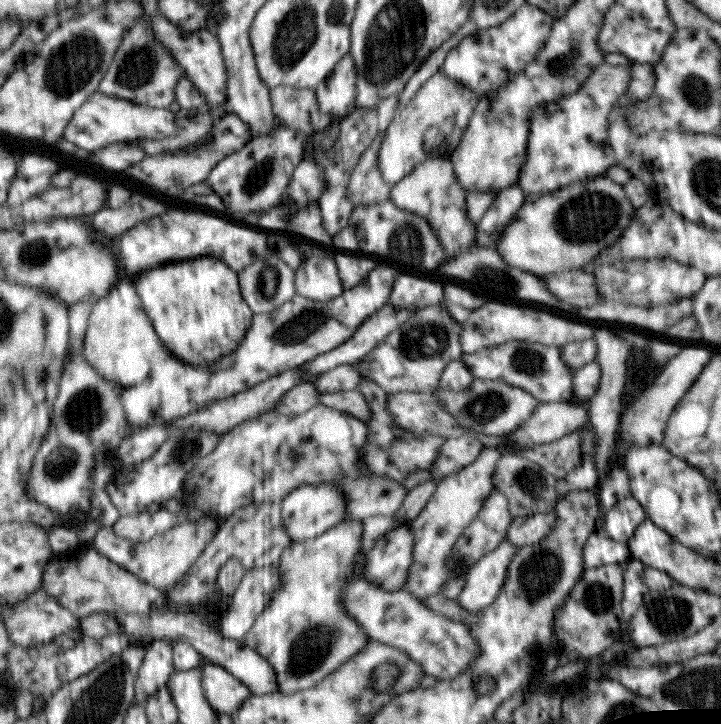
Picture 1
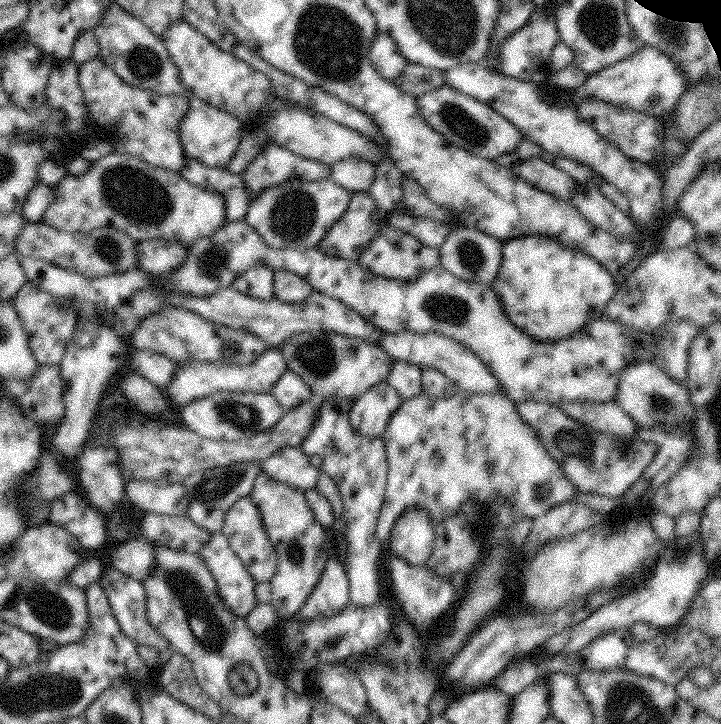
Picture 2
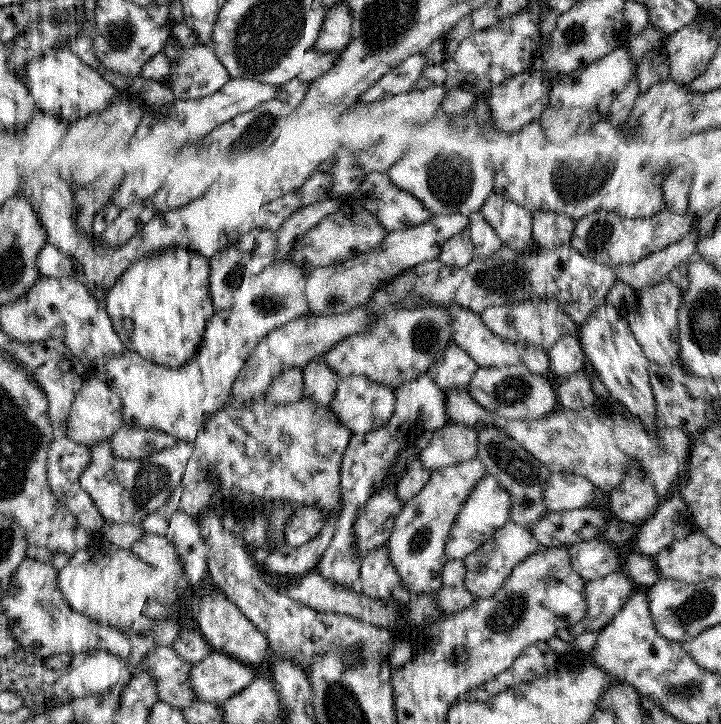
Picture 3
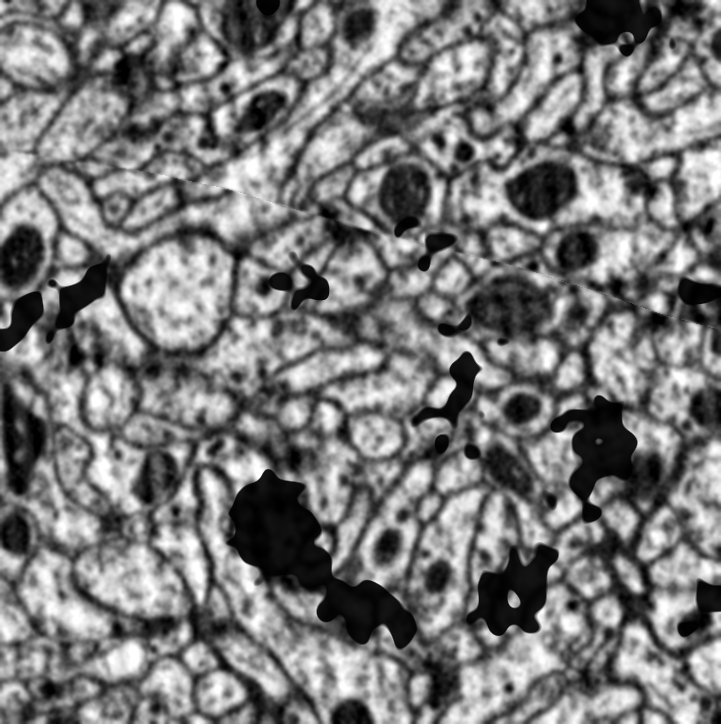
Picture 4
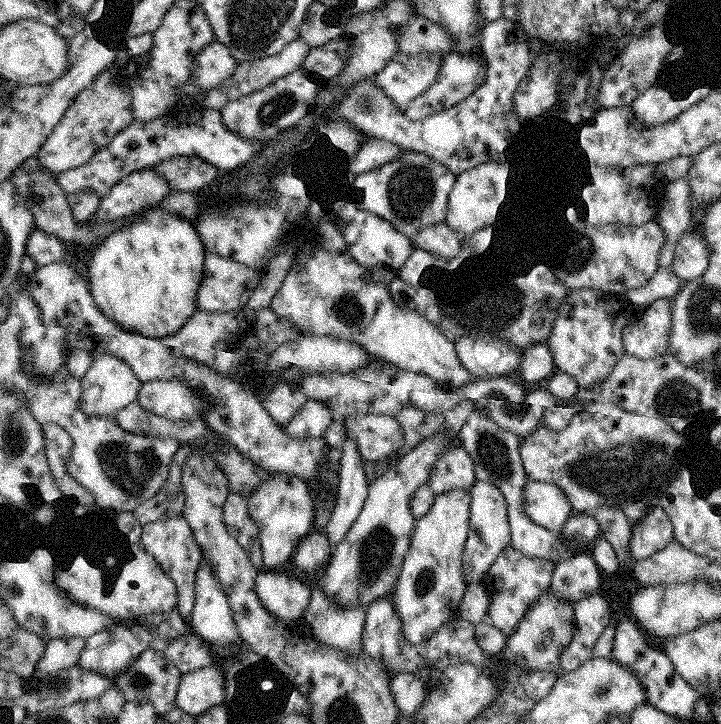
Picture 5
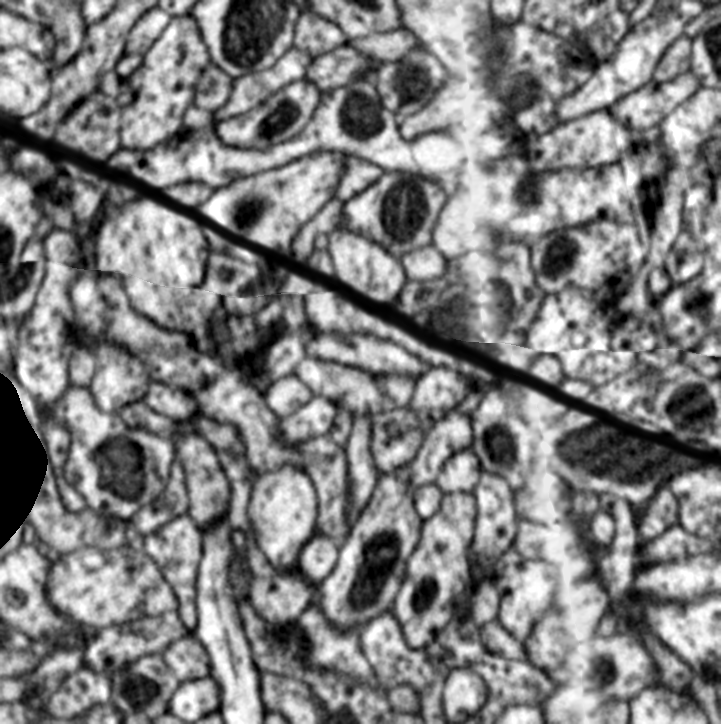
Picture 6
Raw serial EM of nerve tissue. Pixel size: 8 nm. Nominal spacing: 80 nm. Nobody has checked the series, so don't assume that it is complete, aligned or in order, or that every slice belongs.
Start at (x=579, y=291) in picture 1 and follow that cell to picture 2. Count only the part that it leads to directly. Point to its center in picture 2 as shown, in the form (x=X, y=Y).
(x=156, y=258)

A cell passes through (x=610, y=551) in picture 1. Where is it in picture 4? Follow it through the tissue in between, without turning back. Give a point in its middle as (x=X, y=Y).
(x=589, y=576)

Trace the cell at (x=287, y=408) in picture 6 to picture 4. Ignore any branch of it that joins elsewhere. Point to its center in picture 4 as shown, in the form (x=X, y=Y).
(x=296, y=412)

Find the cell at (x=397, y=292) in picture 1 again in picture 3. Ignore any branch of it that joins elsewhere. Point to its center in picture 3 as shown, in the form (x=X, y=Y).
(x=460, y=251)

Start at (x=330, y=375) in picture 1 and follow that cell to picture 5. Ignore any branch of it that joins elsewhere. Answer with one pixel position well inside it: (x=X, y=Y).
(x=312, y=421)

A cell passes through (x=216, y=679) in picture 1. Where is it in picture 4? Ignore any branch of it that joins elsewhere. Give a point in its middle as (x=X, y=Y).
(x=222, y=691)

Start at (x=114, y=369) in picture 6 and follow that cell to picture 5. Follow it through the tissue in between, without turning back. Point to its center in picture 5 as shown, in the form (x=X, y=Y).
(x=111, y=385)

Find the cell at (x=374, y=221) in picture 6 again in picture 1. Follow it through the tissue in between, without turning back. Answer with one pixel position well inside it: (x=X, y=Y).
(x=397, y=250)

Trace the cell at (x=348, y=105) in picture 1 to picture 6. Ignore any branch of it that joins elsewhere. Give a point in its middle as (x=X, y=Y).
(x=314, y=35)

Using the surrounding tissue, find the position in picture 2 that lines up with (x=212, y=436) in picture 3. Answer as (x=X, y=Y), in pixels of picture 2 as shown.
(x=522, y=424)

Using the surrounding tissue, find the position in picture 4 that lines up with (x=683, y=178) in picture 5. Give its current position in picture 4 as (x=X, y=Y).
(x=676, y=175)

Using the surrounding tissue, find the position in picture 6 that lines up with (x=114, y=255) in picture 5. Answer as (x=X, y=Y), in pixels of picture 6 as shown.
(x=120, y=249)

